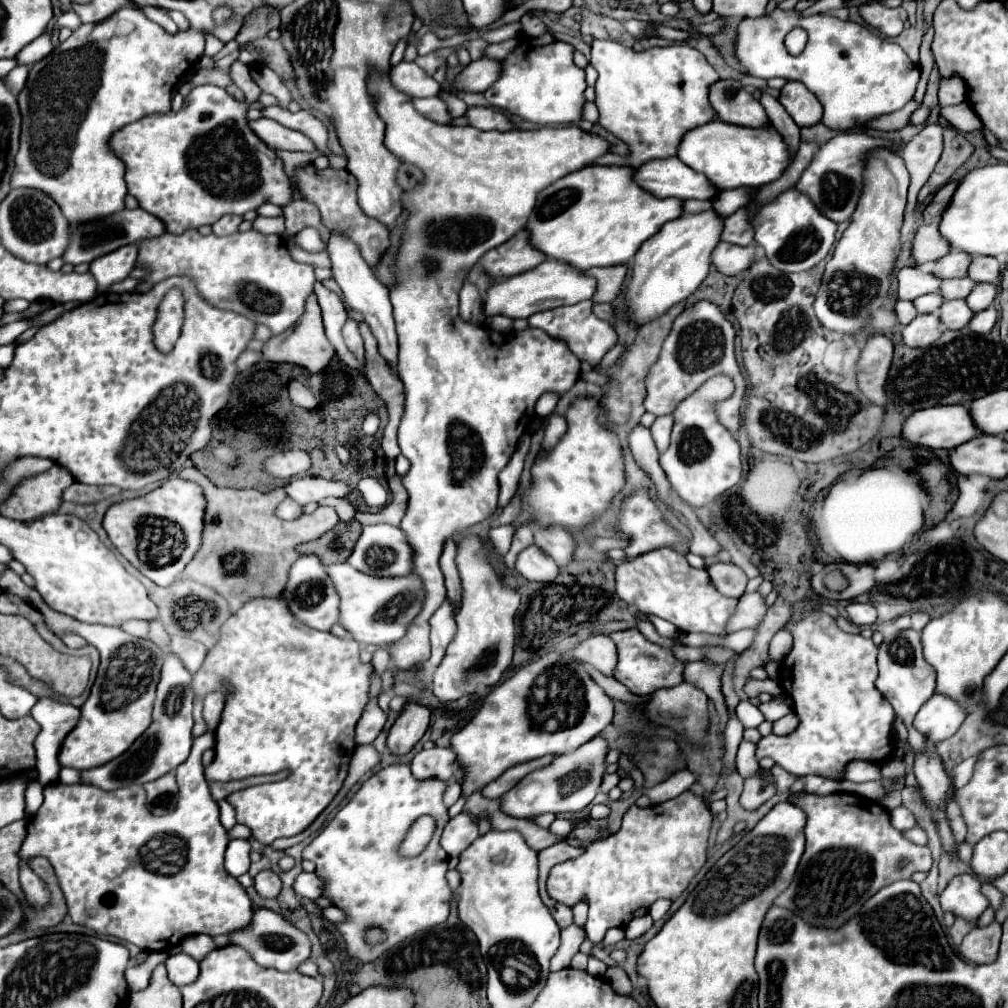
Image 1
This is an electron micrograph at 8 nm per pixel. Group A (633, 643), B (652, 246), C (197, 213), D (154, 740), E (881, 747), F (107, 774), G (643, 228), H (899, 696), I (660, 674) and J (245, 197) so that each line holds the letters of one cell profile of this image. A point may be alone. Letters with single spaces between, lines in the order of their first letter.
A I
B
C J
D F
E
G
H

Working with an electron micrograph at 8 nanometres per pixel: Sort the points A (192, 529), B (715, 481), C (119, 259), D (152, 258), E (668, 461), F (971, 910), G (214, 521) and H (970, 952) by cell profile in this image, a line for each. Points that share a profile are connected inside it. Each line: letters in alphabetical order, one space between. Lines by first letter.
A
B E
C
D
F
G
H

